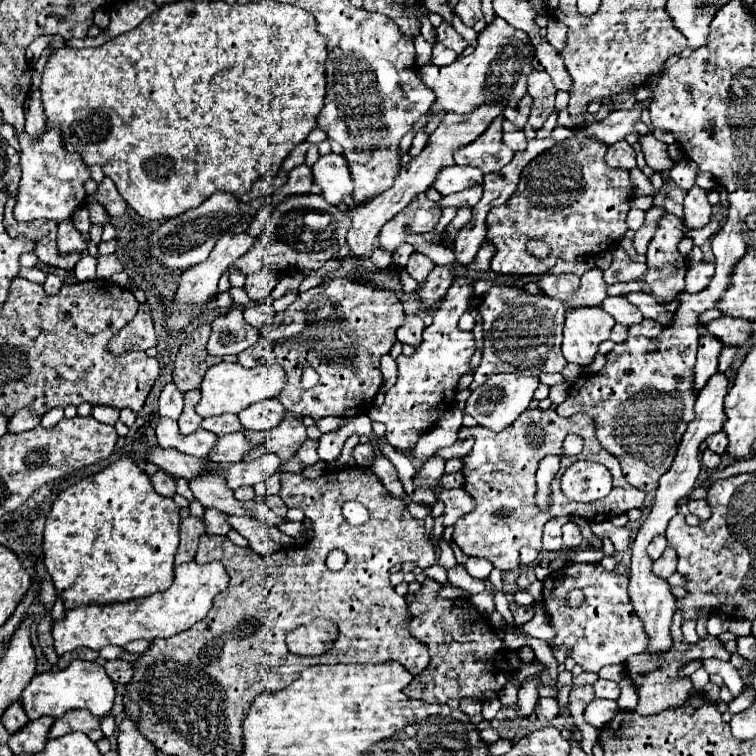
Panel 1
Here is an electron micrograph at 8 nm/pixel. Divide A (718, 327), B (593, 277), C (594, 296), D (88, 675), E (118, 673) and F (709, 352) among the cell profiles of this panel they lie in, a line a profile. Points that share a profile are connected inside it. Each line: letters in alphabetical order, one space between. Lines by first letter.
A
B C
D
E
F

